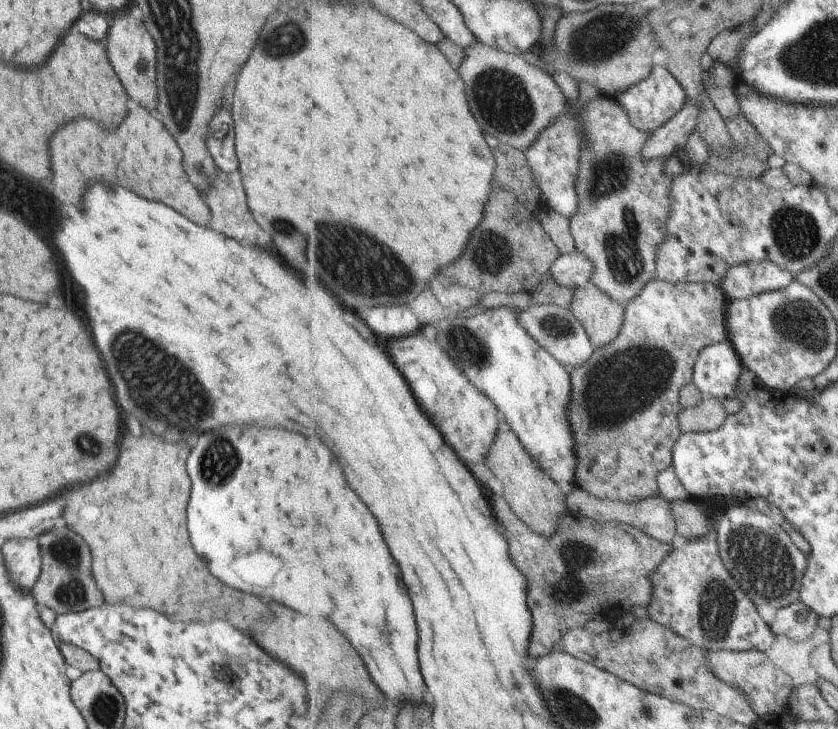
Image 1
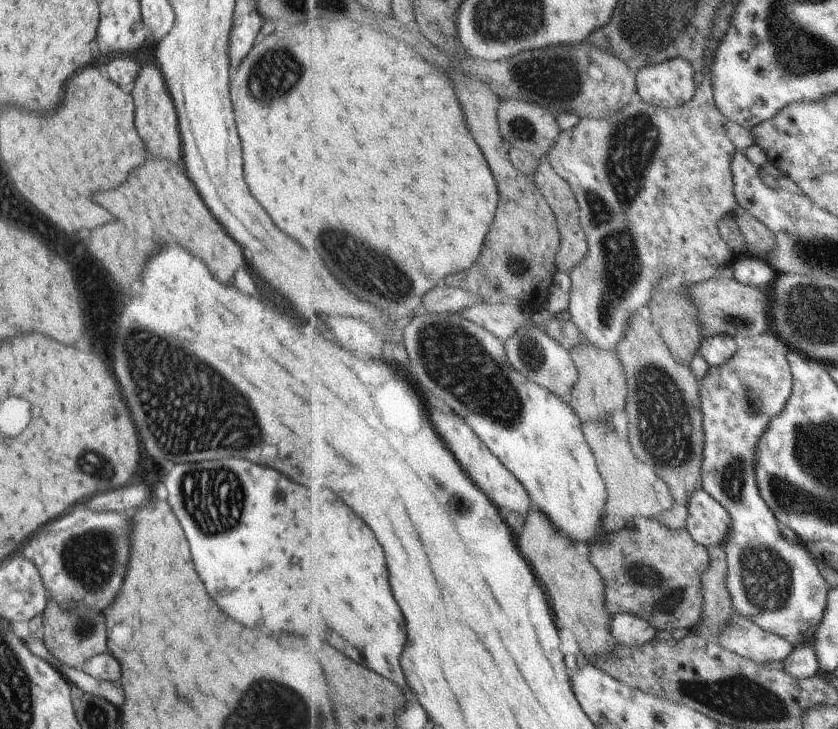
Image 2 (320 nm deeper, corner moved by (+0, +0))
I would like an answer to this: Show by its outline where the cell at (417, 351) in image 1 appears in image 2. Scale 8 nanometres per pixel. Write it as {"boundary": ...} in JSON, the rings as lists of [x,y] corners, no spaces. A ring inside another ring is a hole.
{"boundary":[[[433,410],[433,420],[435,420],[435,426],[439,428],[439,432],[443,432],[447,446],[455,452],[455,456],[459,456],[459,462],[463,464],[463,468],[467,468],[467,472],[471,472],[471,478],[475,480],[475,484],[479,484],[479,488],[483,492],[487,492],[487,496],[491,496],[491,500],[494,500],[495,504],[499,504],[499,508],[506,508],[527,516],[535,505],[527,489],[516,474],[507,468],[503,460],[491,452],[491,449],[478,437],[468,422],[453,411],[447,416],[439,410]]]}

